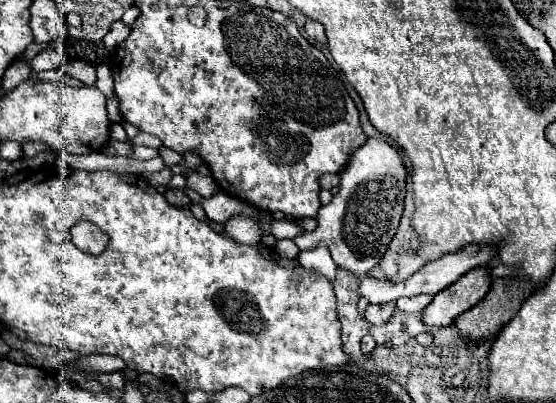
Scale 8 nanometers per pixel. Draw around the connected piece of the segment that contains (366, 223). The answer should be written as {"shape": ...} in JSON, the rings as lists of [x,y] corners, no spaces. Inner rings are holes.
{"shape":[[[368,139],[348,161],[348,167],[340,173],[340,191],[334,195],[334,199],[324,205],[318,211],[318,227],[312,233],[302,233],[298,237],[294,237],[294,243],[298,245],[300,251],[310,251],[316,249],[320,243],[324,243],[330,253],[332,259],[336,263],[336,267],[354,273],[356,277],[368,275],[382,259],[382,255],[386,253],[398,223],[400,223],[400,215],[404,209],[404,195],[406,195],[406,167],[402,165],[402,159],[398,155],[398,151],[388,145],[382,139]]]}

